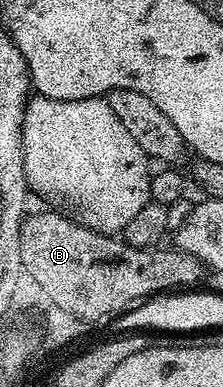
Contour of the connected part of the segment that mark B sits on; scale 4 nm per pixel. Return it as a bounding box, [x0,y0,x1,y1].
[20,212,206,323]

